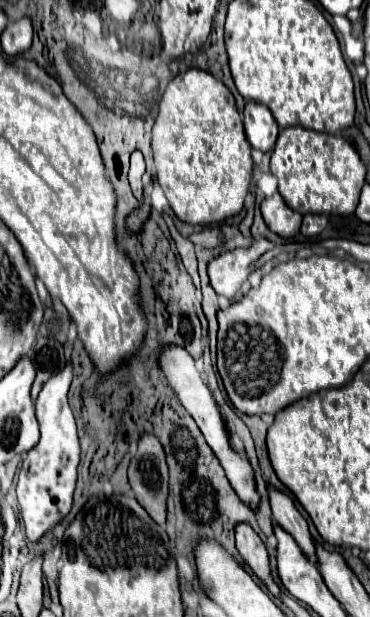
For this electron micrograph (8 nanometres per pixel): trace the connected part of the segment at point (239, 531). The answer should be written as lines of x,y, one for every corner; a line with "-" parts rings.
241,522
235,526
235,540
237,540
237,550
243,562
269,586
269,590
279,596
279,586
273,582
271,572
269,572
269,558
267,558
267,548
263,540
257,536
257,532

